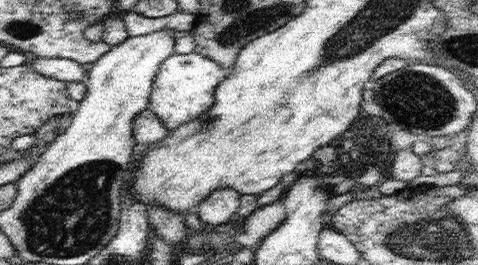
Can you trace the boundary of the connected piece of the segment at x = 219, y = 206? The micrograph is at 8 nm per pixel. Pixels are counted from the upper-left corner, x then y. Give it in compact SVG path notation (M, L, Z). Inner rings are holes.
M234 188L217 189L200 202L195 211L205 226L218 226L237 217L240 200L241 193Z

